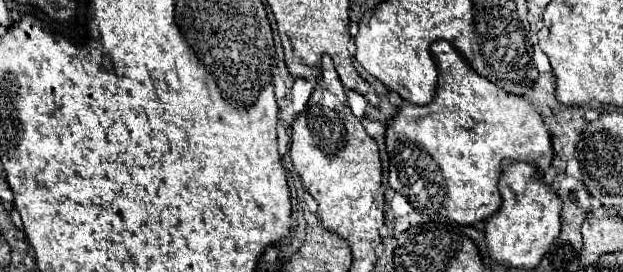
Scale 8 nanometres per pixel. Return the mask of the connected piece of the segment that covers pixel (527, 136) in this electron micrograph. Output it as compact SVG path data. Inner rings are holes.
M435 41L431 45L431 53L439 69L435 99L425 107L403 103L401 111L387 125L385 145L389 153L389 185L399 195L407 197L407 201L419 213L429 217L437 213L449 221L455 221L457 225L477 225L501 209L503 199L497 189L501 161L513 159L529 163L537 169L537 175L543 177L555 157L553 141L541 115L527 99L509 95L489 79L477 75L447 41Z

